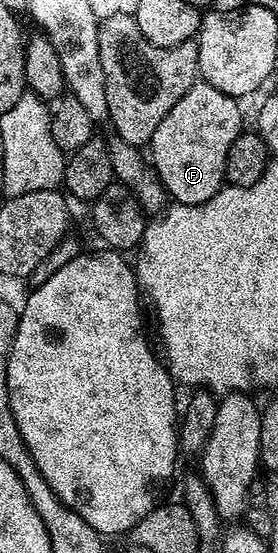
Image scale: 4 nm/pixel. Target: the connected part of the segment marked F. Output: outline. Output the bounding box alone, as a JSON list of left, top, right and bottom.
[149,80,245,206]

